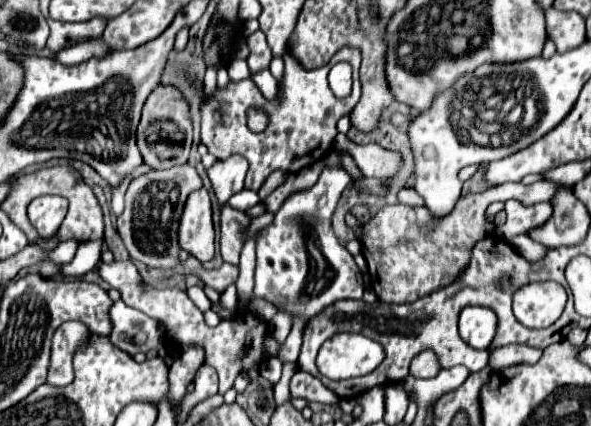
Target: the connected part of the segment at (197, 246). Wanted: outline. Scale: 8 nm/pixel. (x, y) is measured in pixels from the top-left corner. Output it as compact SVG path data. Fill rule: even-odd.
M206 189L194 191L186 211L182 215L182 249L190 251L198 261L206 263L214 257L214 221L212 221L212 201Z

